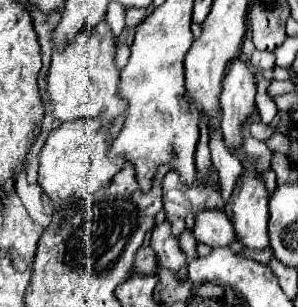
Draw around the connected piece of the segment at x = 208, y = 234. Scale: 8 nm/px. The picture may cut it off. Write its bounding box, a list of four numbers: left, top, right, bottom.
[191,209,235,247]

